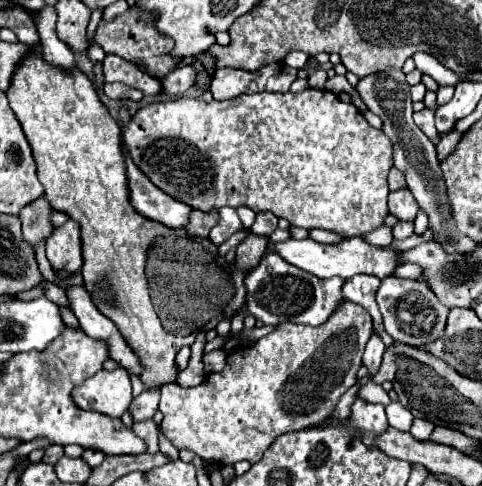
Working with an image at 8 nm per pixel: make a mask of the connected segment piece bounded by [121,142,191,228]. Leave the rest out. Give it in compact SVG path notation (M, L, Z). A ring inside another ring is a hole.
M121 142L121 150L125 156L125 166L127 166L127 184L129 184L129 198L133 208L151 218L157 220L169 228L181 228L187 222L187 216L191 212L189 206L173 200L169 194L161 192L139 168L133 164L133 158L129 156L129 150Z

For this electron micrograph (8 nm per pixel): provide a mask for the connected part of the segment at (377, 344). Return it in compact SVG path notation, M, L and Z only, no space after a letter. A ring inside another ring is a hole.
M373 332L371 338L369 338L369 342L367 342L365 354L363 354L363 364L369 368L369 374L371 374L371 376L379 370L383 354L385 354L385 344L383 344L381 336L379 336L377 332Z

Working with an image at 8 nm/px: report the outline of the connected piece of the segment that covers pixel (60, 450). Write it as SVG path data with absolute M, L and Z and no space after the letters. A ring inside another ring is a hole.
M52 444L45 449L42 462L55 464L64 455L64 448L61 445Z

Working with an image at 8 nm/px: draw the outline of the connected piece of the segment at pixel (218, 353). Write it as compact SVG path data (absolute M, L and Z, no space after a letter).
M213 350L209 354L203 356L203 362L205 362L205 372L211 374L211 372L221 372L225 368L225 352L223 350Z

